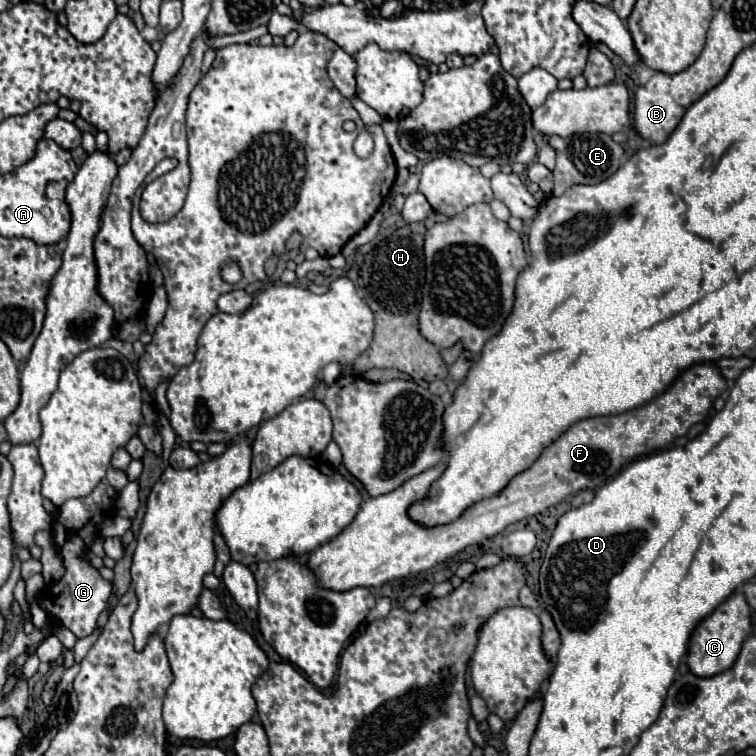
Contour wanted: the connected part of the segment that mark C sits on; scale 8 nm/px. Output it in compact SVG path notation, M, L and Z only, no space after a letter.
M736 593L728 597L710 617L706 617L694 631L690 639L688 649L688 667L696 677L712 677L718 675L734 665L738 659L738 653L742 649L742 643L752 633L752 621L750 621L750 605L746 603L742 593Z

